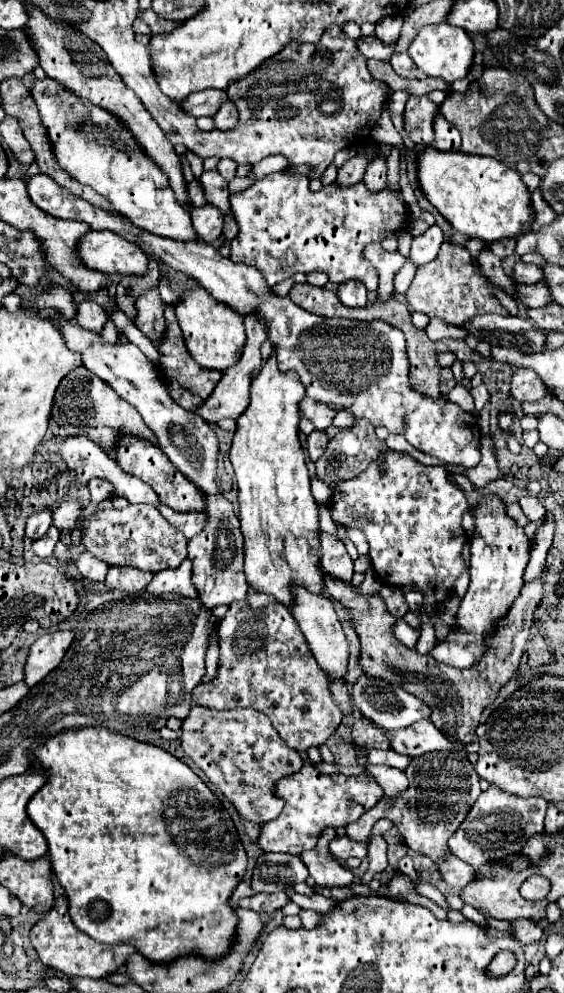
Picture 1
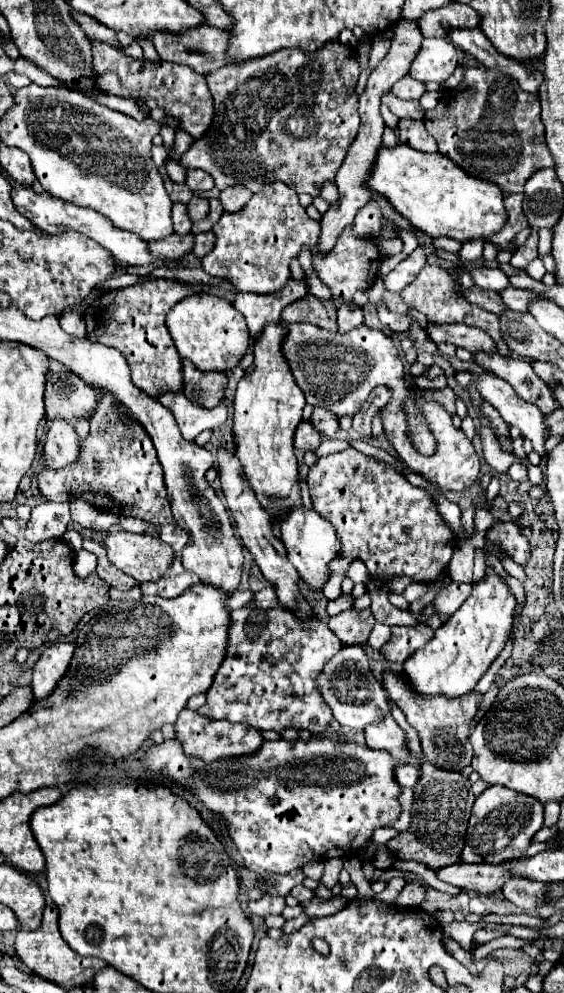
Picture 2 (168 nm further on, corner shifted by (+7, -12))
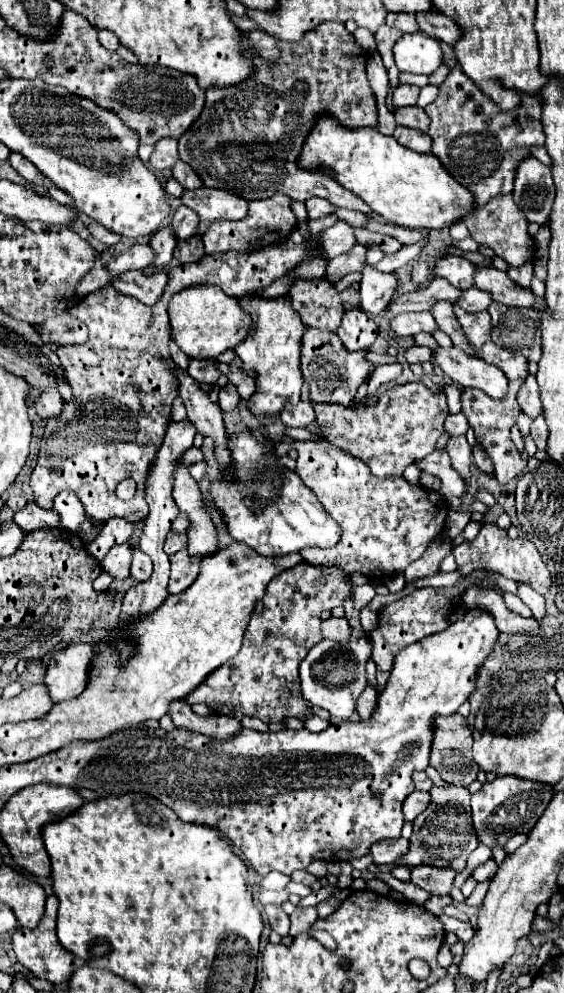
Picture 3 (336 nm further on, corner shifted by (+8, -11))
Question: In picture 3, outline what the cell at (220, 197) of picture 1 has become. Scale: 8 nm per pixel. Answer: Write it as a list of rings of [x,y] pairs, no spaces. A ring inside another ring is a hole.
[[[181,205],[175,215],[173,215],[173,231],[177,233],[177,239],[187,239],[195,233],[197,225],[199,225],[199,219],[197,219],[197,213],[193,213],[193,209]]]

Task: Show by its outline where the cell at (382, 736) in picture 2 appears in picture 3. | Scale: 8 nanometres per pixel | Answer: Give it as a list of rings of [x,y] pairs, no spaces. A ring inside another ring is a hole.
[[[367,687],[365,693],[361,695],[361,701],[357,701],[357,713],[361,717],[361,721],[369,721],[375,707],[377,707],[377,699],[379,699],[379,693],[373,689],[373,687]]]

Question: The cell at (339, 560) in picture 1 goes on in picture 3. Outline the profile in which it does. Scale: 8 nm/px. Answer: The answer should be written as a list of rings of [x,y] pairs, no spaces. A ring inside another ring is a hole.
[[[249,431],[231,435],[229,449],[237,465],[237,483],[231,483],[227,475],[219,475],[219,481],[211,485],[211,493],[215,505],[225,513],[227,529],[233,539],[247,543],[265,557],[283,557],[305,547],[327,549],[341,541],[341,527],[325,513],[311,489],[303,485],[297,473],[285,469],[275,453],[259,445]]]

